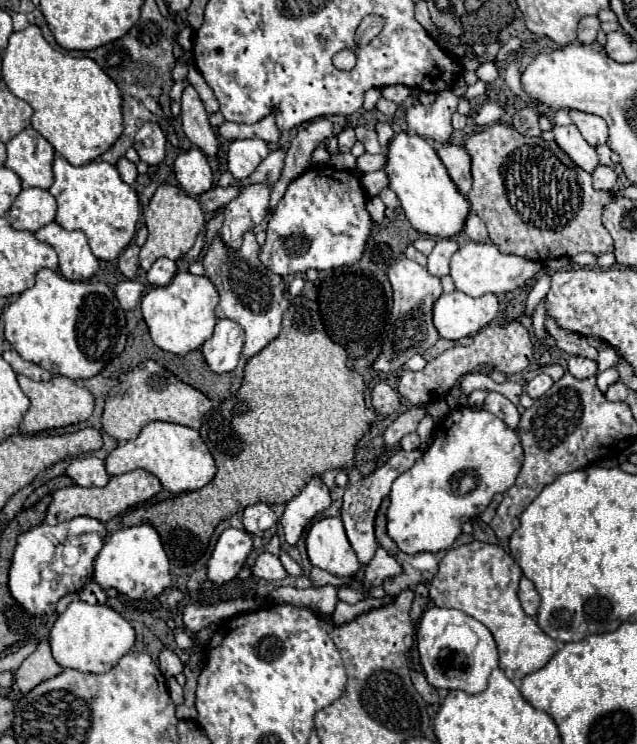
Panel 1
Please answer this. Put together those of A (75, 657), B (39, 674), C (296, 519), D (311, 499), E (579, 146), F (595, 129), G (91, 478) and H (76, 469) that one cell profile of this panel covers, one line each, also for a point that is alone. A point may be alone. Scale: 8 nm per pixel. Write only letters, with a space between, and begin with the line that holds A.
A
B
C D
E
F
G H

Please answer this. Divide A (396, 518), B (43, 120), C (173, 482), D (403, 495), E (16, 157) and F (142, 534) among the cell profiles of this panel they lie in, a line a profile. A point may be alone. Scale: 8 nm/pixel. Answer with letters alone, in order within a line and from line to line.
A D
B
C
E
F

